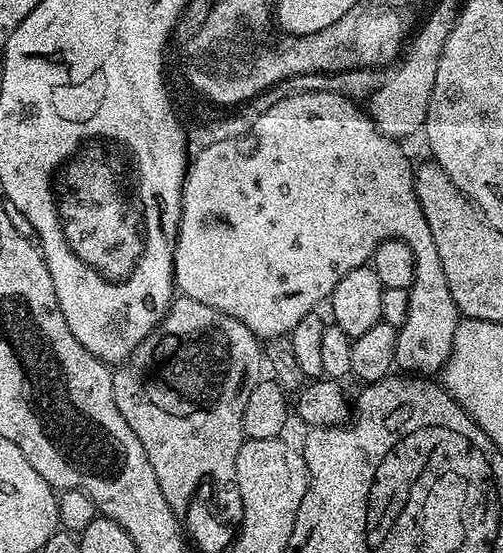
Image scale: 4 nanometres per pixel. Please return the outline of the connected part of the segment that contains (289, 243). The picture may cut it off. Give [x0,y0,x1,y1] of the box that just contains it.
[174,91,446,341]

